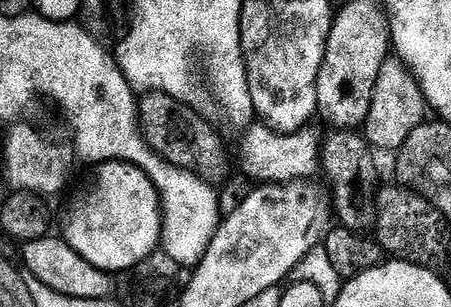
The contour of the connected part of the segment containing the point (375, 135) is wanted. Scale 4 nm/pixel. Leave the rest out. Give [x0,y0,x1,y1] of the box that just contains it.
[365,55,429,151]

